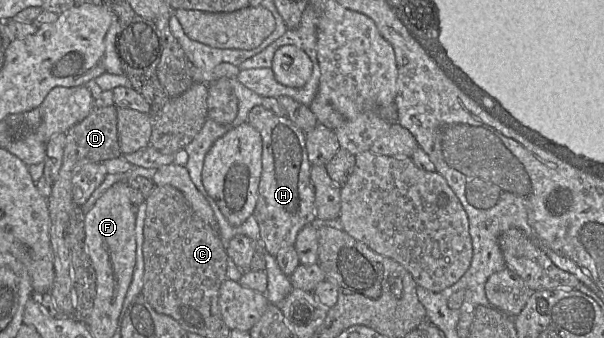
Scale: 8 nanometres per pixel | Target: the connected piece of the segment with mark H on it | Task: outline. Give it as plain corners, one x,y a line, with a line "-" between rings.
262,105
250,110
247,122
259,132
262,139
262,172
253,216
259,225
262,248
276,256
283,248
295,245
297,234
304,226
317,223
306,132
287,116
277,116

